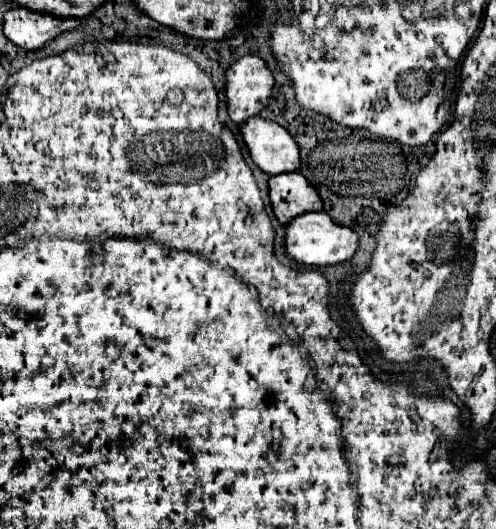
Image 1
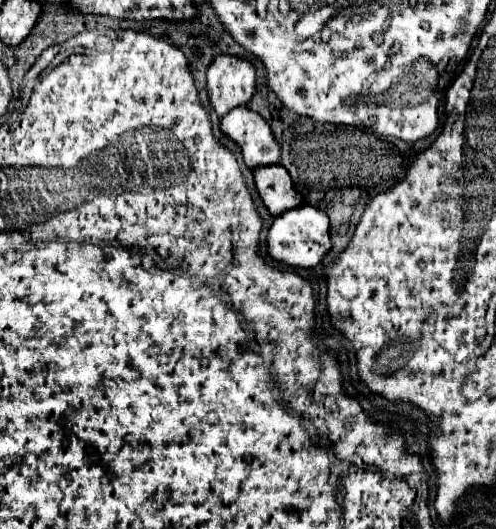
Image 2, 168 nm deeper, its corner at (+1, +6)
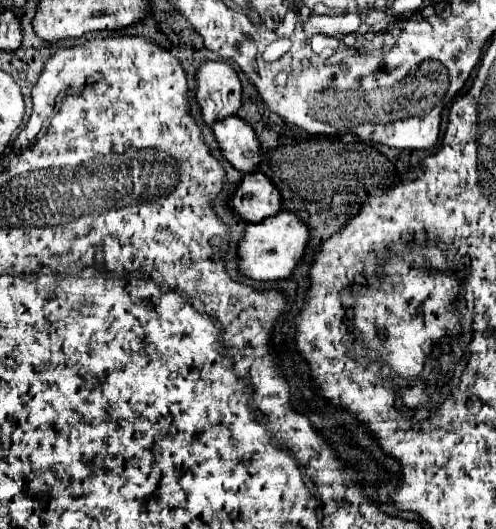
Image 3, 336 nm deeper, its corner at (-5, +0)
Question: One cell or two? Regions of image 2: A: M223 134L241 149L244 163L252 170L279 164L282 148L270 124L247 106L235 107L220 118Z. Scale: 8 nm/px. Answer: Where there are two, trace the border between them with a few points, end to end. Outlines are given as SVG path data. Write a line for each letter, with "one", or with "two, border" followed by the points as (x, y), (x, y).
A: one

